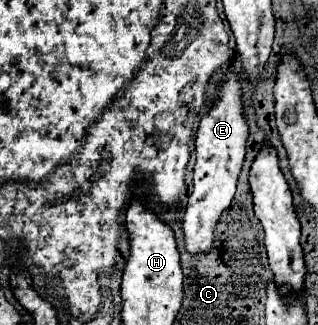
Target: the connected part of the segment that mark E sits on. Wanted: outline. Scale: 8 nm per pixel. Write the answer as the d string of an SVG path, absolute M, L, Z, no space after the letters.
M228 76L226 84L220 90L220 98L216 100L214 108L200 120L200 128L196 134L196 166L194 166L194 190L190 194L186 212L184 212L184 242L186 252L190 256L206 254L214 246L214 230L224 214L230 208L236 180L242 168L242 158L246 156L246 138L248 138L248 124L242 112L242 92L240 82L236 76Z

